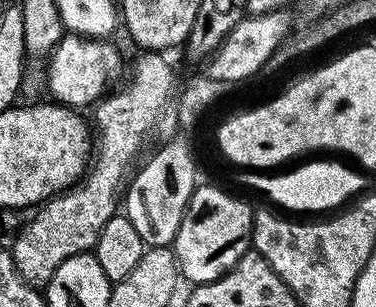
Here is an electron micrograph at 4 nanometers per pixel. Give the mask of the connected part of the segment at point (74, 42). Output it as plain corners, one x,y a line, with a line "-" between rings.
68,34
46,60
46,88
56,95
53,97
59,103
73,110
84,110
87,104
95,105
121,79
123,68
124,60
112,42

